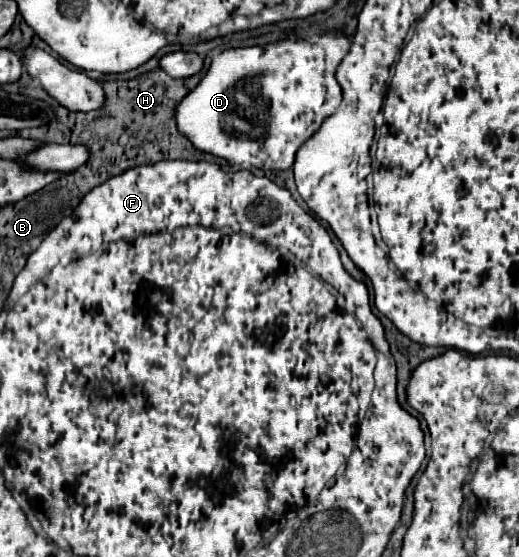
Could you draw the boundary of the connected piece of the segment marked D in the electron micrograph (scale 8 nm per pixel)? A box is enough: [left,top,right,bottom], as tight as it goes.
[177,33,351,169]

